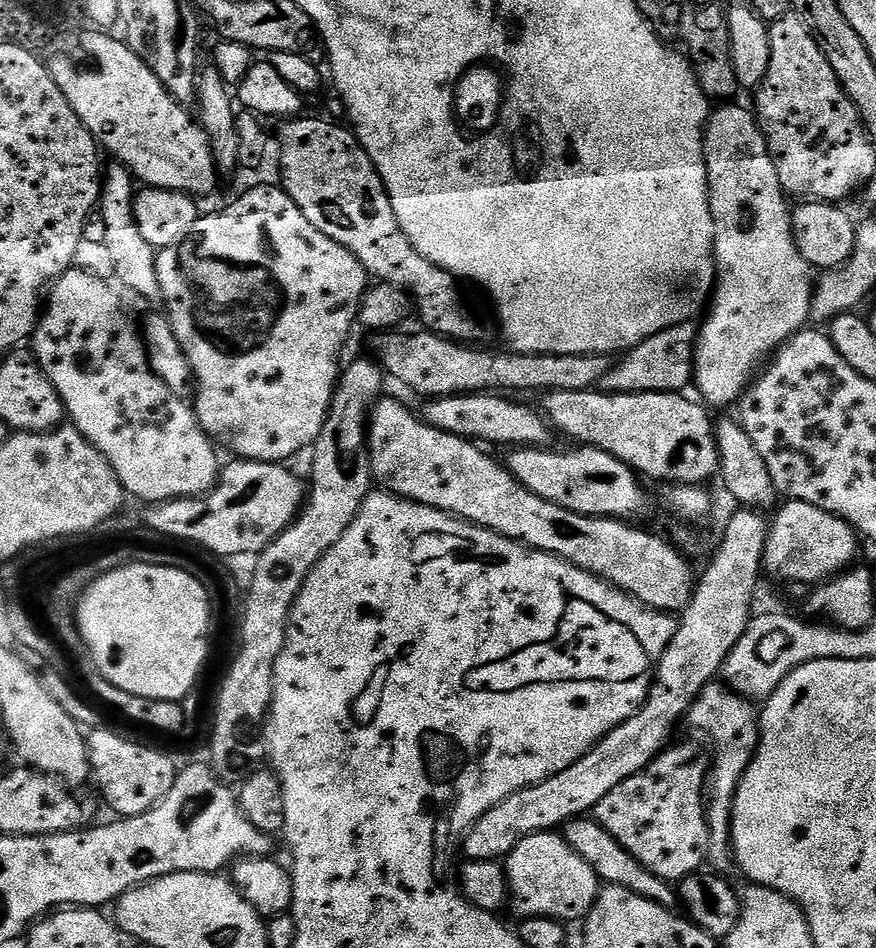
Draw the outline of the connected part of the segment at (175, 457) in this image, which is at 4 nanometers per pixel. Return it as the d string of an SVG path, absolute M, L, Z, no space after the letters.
M75 266L61 274L47 293L46 307L43 309L40 323L37 324L30 341L31 347L36 347L36 350L34 349L35 360L40 364L40 369L44 371L46 378L50 378L54 390L58 390L60 401L64 403L64 410L71 427L77 428L104 455L106 462L110 462L118 482L124 487L124 491L129 497L137 496L138 499L145 500L145 505L151 506L153 504L163 504L165 500L183 500L185 496L202 496L209 492L220 478L222 460L216 457L217 445L213 443L208 433L198 422L193 405L185 397L174 394L174 390L170 390L170 386L166 386L166 382L162 382L162 378L158 378L154 374L154 370L148 361L148 349L141 329L138 327L137 321L135 324L128 317L128 312L124 309L119 294L112 287L113 285L109 281L94 278L94 274L83 272Z

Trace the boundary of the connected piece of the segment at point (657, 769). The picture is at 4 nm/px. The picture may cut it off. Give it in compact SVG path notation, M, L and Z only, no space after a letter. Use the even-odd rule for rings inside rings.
M676 744L664 749L638 774L626 778L594 810L596 823L603 826L641 866L660 880L679 882L699 873L710 856L710 833L706 811L706 785L710 775L710 756L696 744Z

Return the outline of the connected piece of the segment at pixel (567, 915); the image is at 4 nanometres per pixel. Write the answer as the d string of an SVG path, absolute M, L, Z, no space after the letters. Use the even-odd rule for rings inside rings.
M555 831L522 838L506 857L506 875L512 908L520 918L552 916L565 922L583 921L602 887L596 871Z

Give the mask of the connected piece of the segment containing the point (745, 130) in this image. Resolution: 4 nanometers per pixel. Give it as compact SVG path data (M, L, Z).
M724 102L717 108L720 109L709 115L704 129L708 197L716 227L716 286L703 317L704 325L698 328L694 362L694 388L704 395L703 403L713 409L735 405L765 361L809 323L814 287L814 269L800 256L792 237L790 200L778 182L778 170L774 170L760 121L736 102Z

